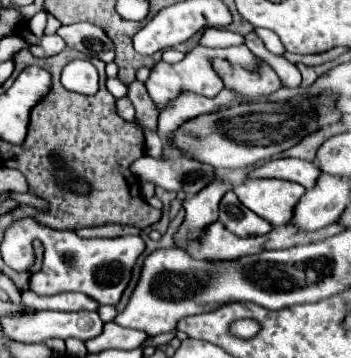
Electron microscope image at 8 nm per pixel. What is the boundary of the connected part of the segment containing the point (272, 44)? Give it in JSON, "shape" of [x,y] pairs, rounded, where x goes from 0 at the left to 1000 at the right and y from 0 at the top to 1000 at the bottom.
{"shape":[[[724,81],[724,92],[752,115],[752,126],[758,126],[764,142],[775,142],[786,154],[803,154],[815,142],[809,126],[803,126],[803,115],[775,87],[764,87],[764,81]]]}

